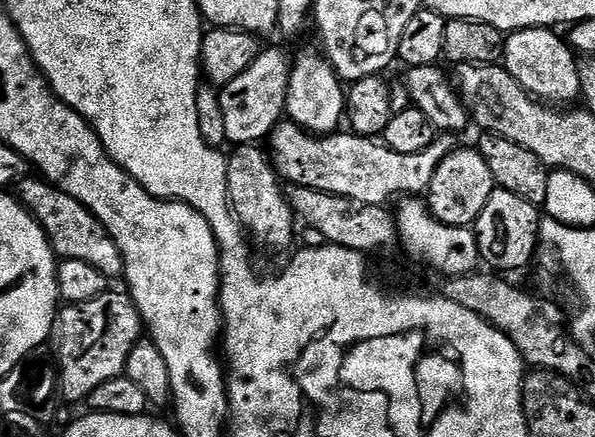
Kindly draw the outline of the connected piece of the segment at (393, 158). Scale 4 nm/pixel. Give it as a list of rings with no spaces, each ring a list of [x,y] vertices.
[[[284,120],[271,132],[269,157],[276,174],[291,186],[304,186],[317,192],[348,198],[362,206],[388,205],[390,198],[423,196],[440,164],[457,148],[456,139],[443,132],[425,152],[393,152],[382,141],[362,138],[359,134],[336,132],[326,136],[310,134],[296,122]]]

